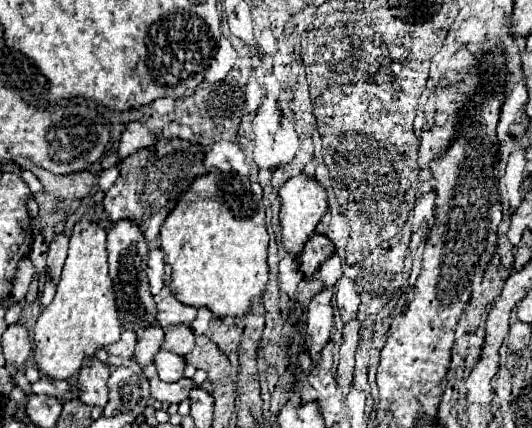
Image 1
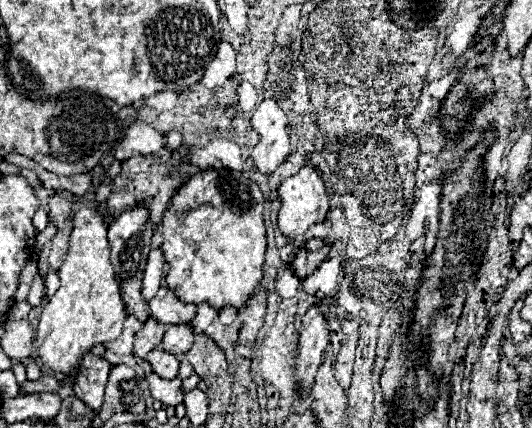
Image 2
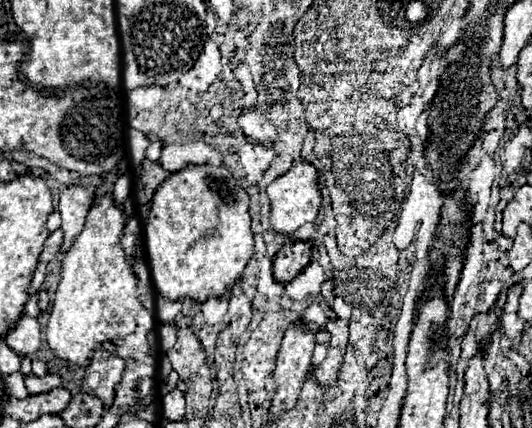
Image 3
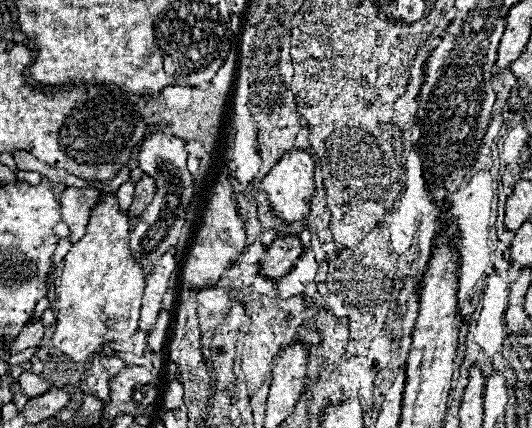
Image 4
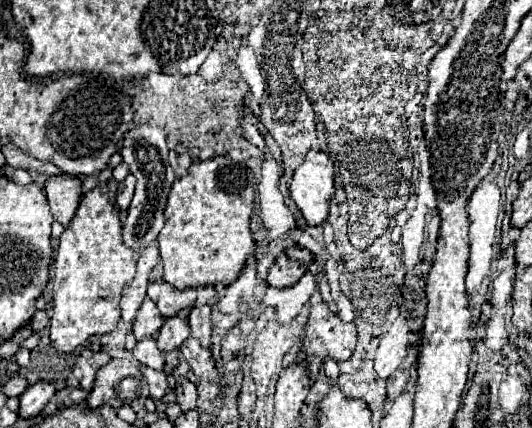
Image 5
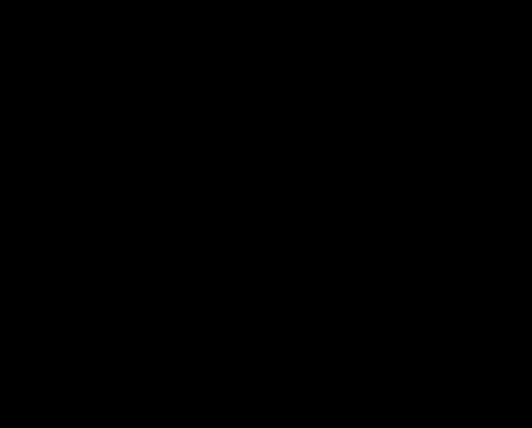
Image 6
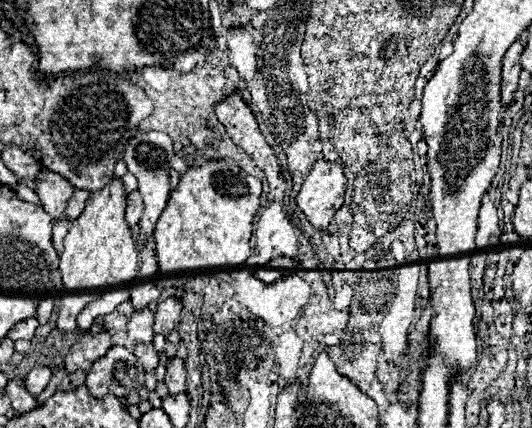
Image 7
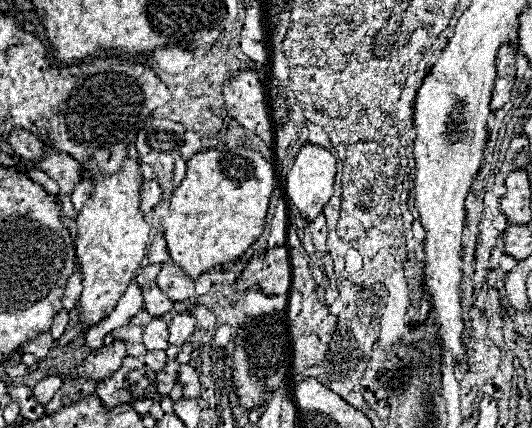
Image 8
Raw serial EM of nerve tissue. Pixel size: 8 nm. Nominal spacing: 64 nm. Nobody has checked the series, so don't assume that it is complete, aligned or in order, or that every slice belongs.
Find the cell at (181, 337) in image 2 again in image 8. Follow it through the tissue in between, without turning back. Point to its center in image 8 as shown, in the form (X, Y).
(181, 330)

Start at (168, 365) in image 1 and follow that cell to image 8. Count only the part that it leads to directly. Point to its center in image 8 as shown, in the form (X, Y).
(155, 334)

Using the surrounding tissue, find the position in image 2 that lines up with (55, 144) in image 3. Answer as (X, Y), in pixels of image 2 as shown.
(41, 144)

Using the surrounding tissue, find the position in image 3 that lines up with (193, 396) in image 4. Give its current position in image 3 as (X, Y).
(191, 402)

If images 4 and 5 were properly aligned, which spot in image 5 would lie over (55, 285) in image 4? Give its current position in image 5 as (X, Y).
(46, 282)

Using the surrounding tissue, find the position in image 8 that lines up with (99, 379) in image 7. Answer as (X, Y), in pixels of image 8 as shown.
(112, 389)

